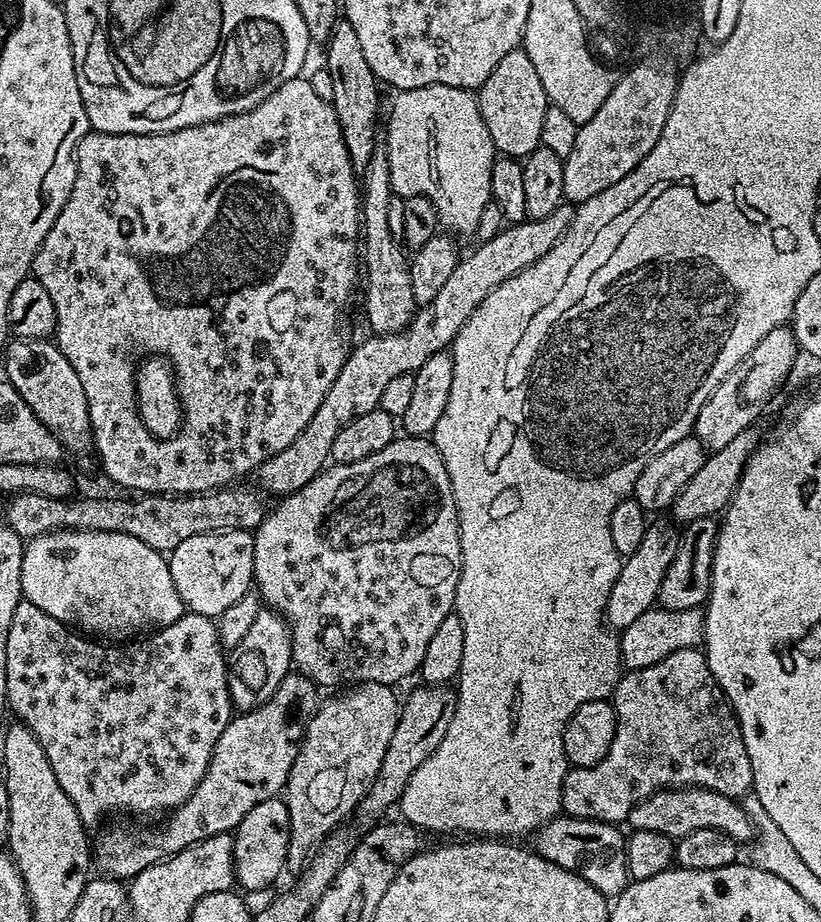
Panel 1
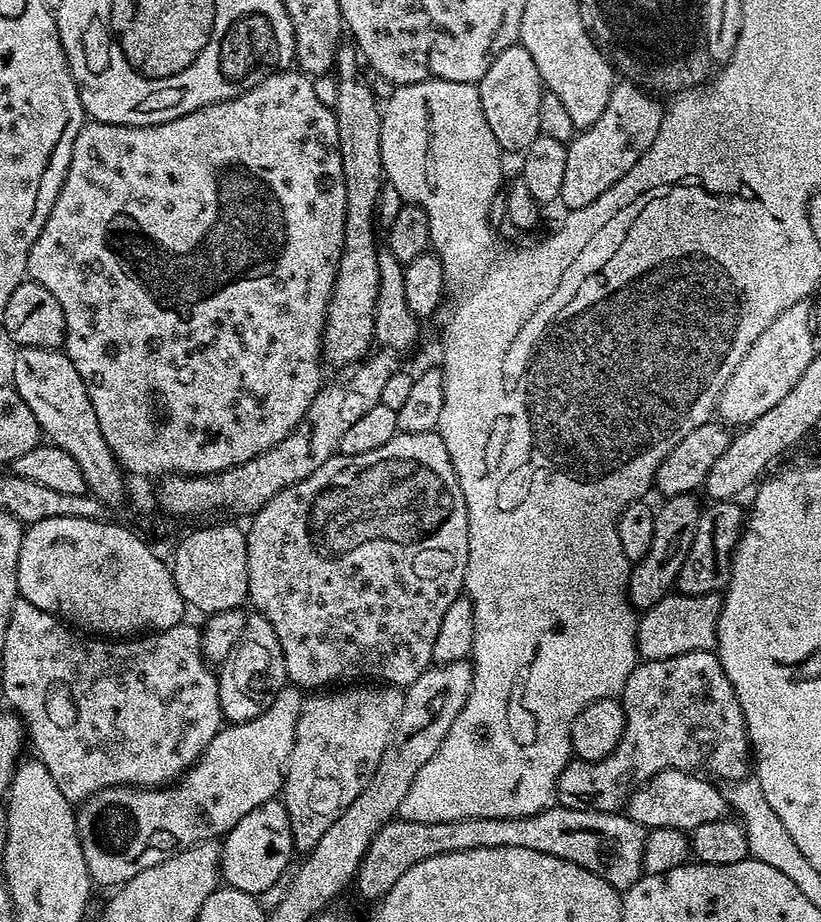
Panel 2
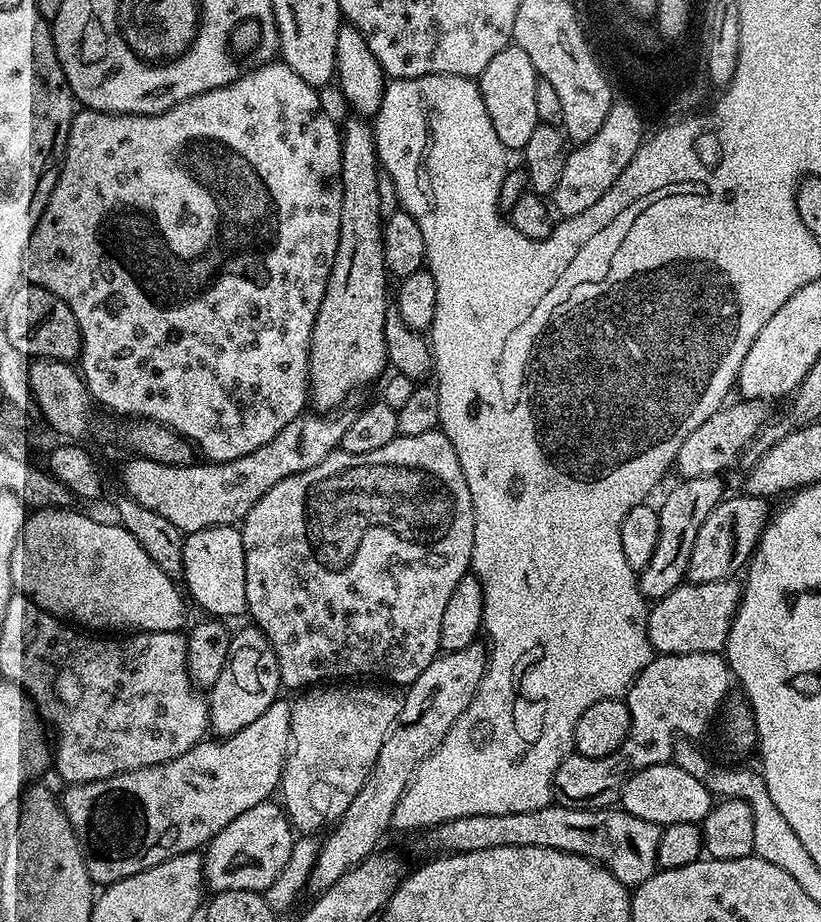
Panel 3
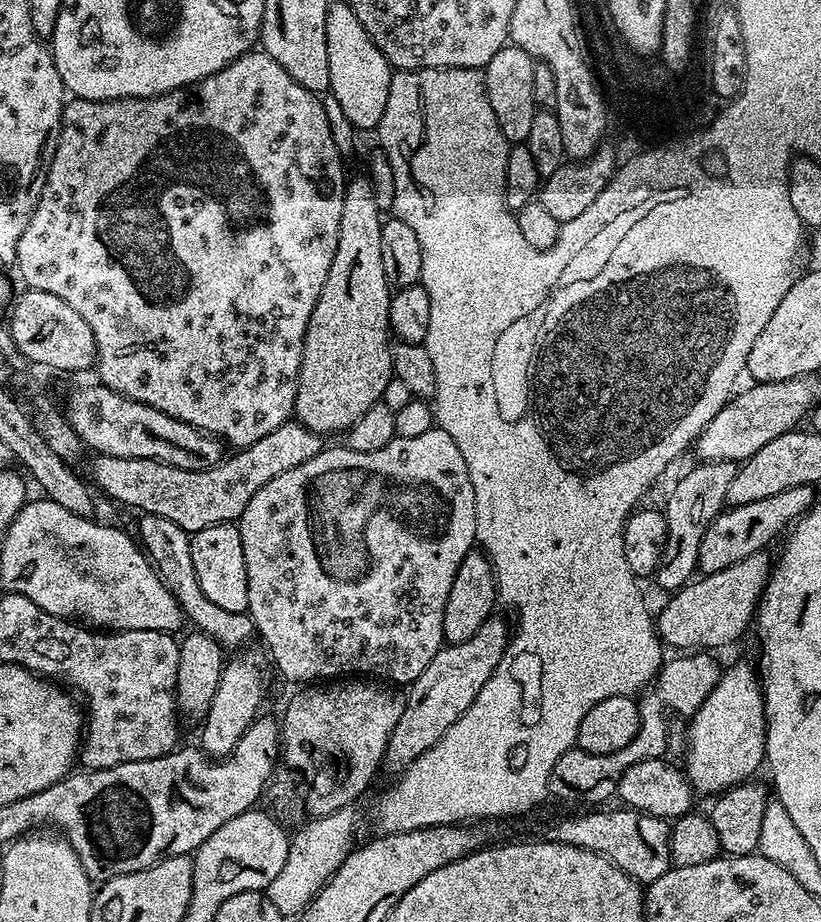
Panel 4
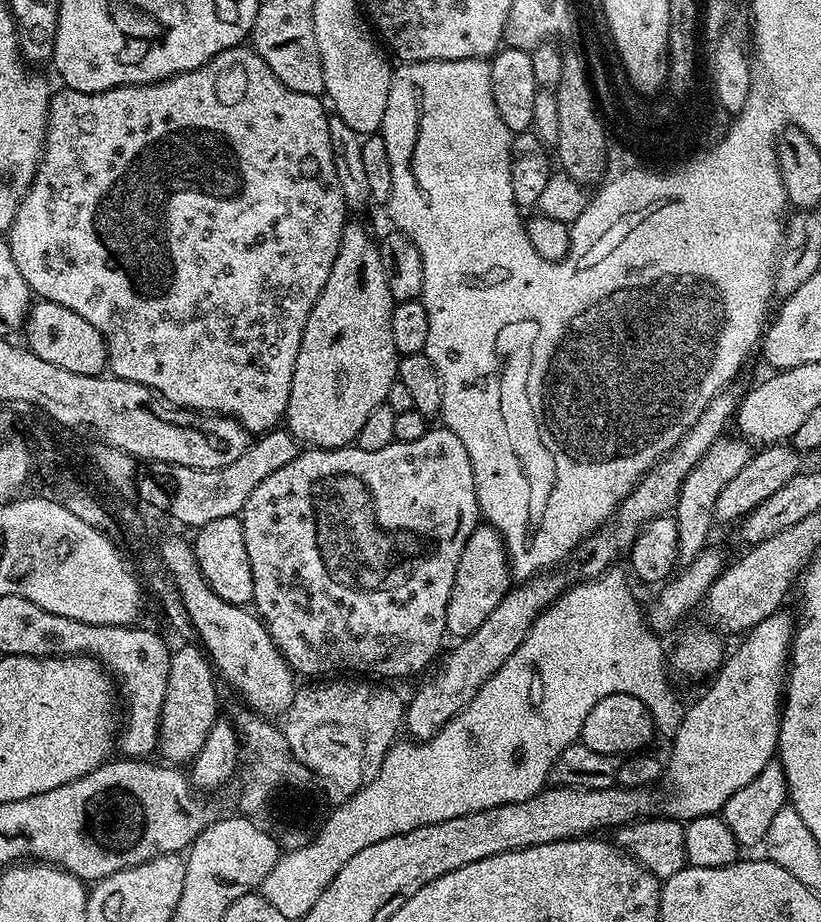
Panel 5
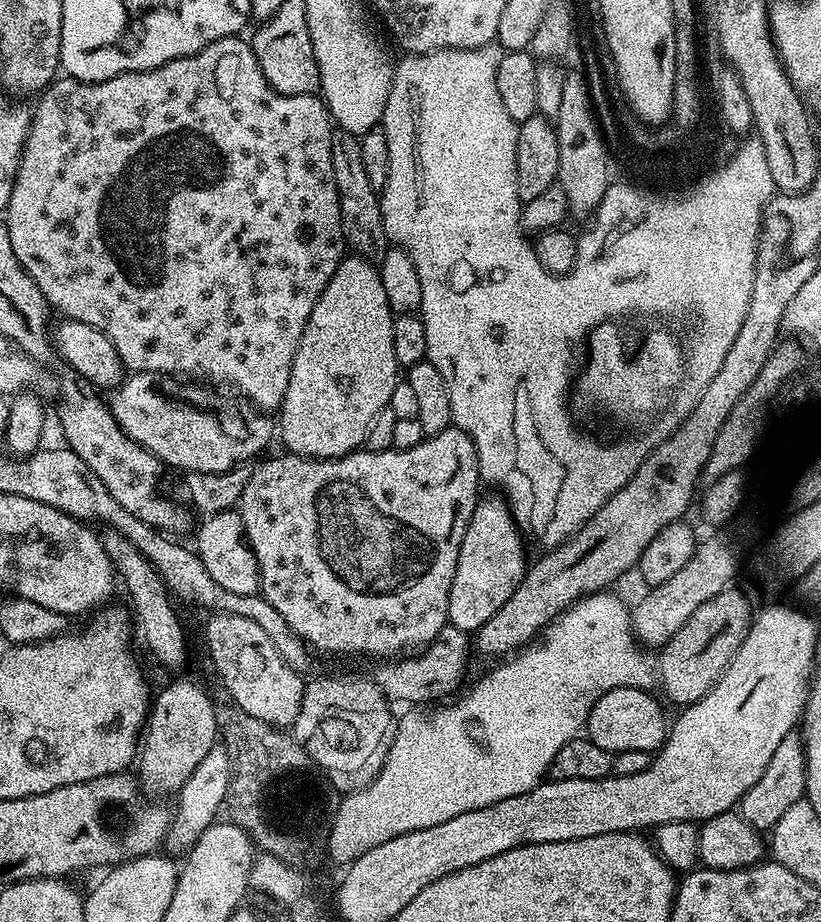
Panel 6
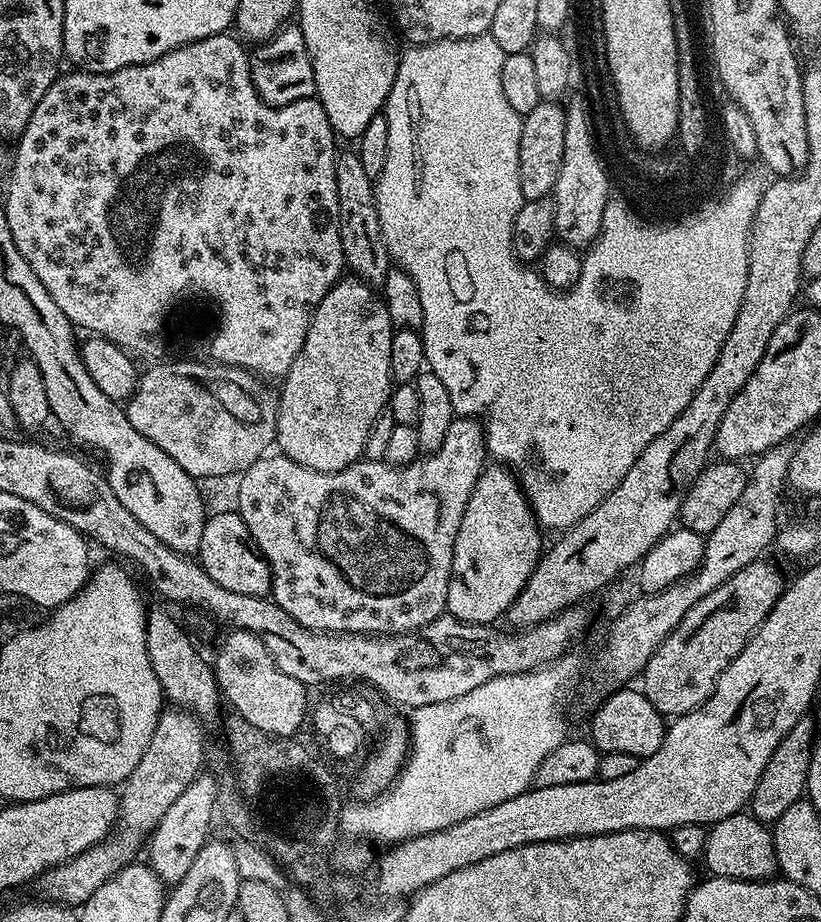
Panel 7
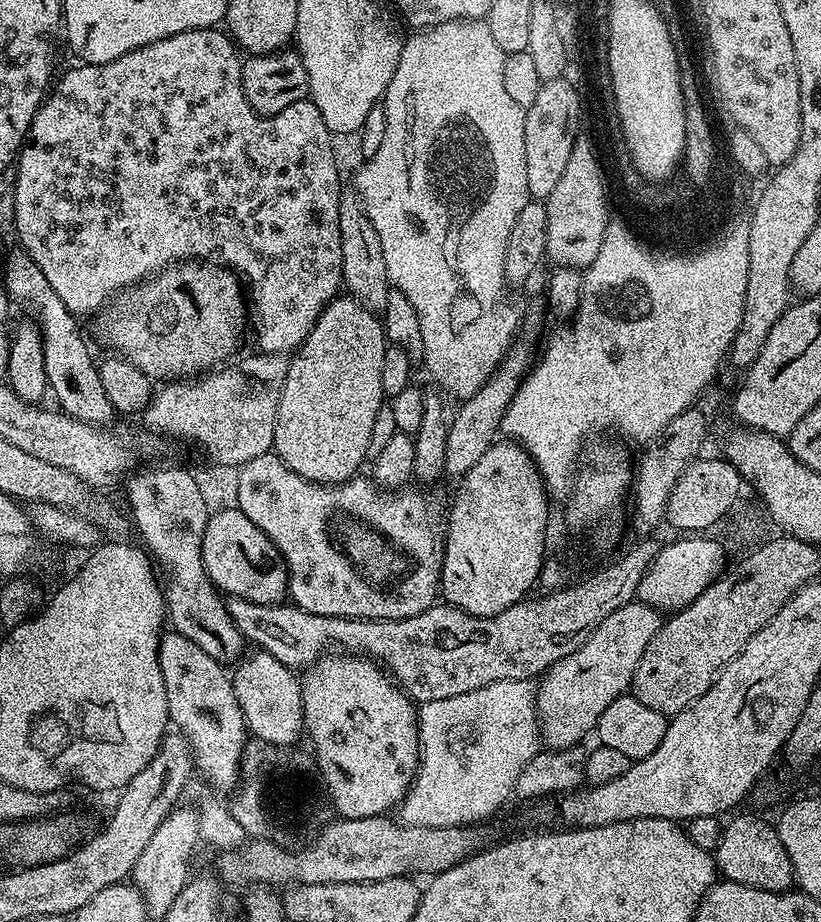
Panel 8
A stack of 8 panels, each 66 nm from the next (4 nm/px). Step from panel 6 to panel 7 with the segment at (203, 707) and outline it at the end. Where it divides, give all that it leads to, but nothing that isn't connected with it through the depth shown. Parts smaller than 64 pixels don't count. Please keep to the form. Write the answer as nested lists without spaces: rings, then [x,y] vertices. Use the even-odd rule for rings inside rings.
[[[168,706],[161,711],[150,746],[146,746],[146,754],[142,754],[142,762],[134,766],[119,789],[120,815],[116,817],[112,831],[90,850],[70,858],[65,864],[47,868],[34,884],[43,899],[65,906],[82,906],[90,894],[98,890],[98,886],[114,878],[114,874],[122,871],[127,864],[133,863],[139,852],[141,855],[162,814],[166,814],[178,794],[182,794],[186,786],[201,775],[203,768],[200,767],[204,764],[203,726],[201,717],[183,706]]]

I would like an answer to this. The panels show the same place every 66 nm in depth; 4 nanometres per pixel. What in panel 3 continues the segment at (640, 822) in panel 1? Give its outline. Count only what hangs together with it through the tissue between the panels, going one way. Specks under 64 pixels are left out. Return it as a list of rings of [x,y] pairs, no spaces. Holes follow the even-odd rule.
[[[671,762],[658,766],[646,766],[646,770],[638,770],[628,777],[624,789],[620,791],[619,807],[625,812],[634,814],[634,818],[646,818],[646,822],[654,822],[661,826],[690,822],[700,824],[712,808],[714,797],[712,793],[698,782],[691,774],[686,774],[676,764]]]

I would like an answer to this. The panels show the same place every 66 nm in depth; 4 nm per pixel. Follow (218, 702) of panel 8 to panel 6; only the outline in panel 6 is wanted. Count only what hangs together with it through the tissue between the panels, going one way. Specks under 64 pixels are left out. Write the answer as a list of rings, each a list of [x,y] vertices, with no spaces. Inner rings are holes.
[[[107,526],[101,527],[98,532],[100,545],[108,556],[109,562],[117,575],[122,578],[122,588],[128,591],[132,599],[130,612],[140,623],[140,632],[144,635],[144,644],[156,655],[156,660],[164,668],[180,668],[188,660],[188,640],[184,637],[184,628],[180,625],[180,616],[176,613],[177,605],[170,595],[168,587],[156,573],[156,567],[140,553],[138,546],[130,543],[130,538],[118,534],[118,530]]]

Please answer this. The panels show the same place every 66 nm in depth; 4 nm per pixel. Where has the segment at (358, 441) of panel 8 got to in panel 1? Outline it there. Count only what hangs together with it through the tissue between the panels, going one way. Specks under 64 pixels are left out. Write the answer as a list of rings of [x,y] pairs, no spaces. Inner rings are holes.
[[[337,19],[336,25],[332,27],[332,33],[328,35],[326,41],[328,49],[324,52],[323,67],[328,70],[331,81],[334,82],[334,96],[331,100],[332,109],[338,118],[338,126],[342,126],[342,142],[346,142],[346,150],[352,159],[352,167],[363,170],[370,162],[370,158],[378,151],[378,132],[376,136],[376,123],[381,123],[382,108],[380,112],[380,91],[381,85],[376,79],[374,70],[366,62],[366,53],[362,51],[362,46],[358,39],[358,34],[354,34],[354,26],[346,19]]]

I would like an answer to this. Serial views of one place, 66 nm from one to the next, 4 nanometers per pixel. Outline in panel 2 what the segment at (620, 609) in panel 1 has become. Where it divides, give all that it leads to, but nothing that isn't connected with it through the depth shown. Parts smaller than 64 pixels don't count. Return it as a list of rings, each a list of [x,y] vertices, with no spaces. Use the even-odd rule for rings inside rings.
[[[695,495],[669,496],[661,508],[655,509],[654,538],[650,550],[641,560],[631,565],[628,574],[628,601],[637,610],[643,610],[662,602],[662,598],[675,589],[676,579],[680,577],[690,542],[694,542],[694,530],[702,511],[702,504],[696,501]]]

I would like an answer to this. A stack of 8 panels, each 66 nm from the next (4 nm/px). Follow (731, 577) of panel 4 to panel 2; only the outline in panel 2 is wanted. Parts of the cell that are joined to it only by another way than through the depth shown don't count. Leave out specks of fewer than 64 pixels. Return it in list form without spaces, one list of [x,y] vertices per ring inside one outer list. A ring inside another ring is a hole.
[[[715,592],[682,596],[669,594],[654,606],[643,609],[636,622],[636,650],[641,661],[665,660],[678,654],[711,652],[716,647],[716,623],[722,600]]]

